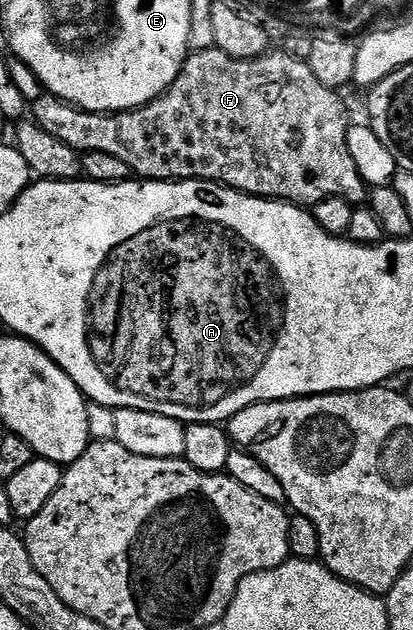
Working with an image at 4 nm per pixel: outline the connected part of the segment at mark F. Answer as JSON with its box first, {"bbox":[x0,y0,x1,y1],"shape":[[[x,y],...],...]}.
{"bbox":[31,48,367,208],"shape":[[[212,48],[197,53],[190,53],[184,64],[181,66],[179,76],[165,89],[155,100],[151,100],[146,106],[140,106],[134,110],[120,110],[118,114],[96,114],[90,110],[81,110],[69,102],[55,95],[42,92],[39,100],[31,103],[31,118],[43,128],[50,136],[56,136],[63,140],[72,150],[81,154],[90,154],[91,152],[107,152],[117,159],[123,160],[127,168],[138,179],[152,180],[155,182],[180,182],[186,178],[195,178],[202,182],[220,182],[229,186],[232,190],[240,190],[243,194],[252,194],[255,198],[267,198],[278,202],[287,202],[302,208],[311,208],[319,200],[324,198],[342,198],[354,204],[361,204],[366,201],[367,187],[363,176],[359,176],[359,168],[355,168],[355,160],[351,160],[351,152],[347,148],[347,132],[349,131],[350,119],[345,119],[345,102],[340,97],[338,91],[333,90],[315,72],[311,72],[308,61],[303,58],[292,58],[287,53],[266,52],[257,58],[248,58],[239,60],[232,58],[222,52],[222,50]]]}

